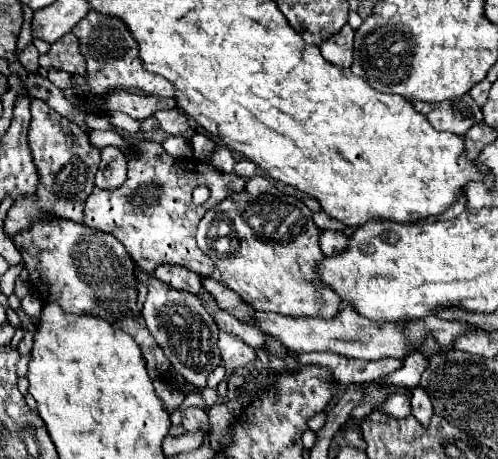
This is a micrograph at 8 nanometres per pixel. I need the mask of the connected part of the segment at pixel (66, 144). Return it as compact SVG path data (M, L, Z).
M34 98L30 104L32 120L28 130L28 144L34 156L34 164L40 174L38 194L30 198L18 198L6 216L6 232L14 234L26 228L34 216L60 216L70 218L74 222L82 222L84 202L94 190L94 176L100 164L100 150L92 146L90 138L74 124L70 124L64 116L58 116L46 100Z

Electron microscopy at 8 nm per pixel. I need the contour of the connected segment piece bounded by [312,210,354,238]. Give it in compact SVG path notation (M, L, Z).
M314 212L312 214L314 216L314 222L316 222L316 226L318 228L334 228L334 230L340 230L340 232L346 232L346 236L350 238L352 234L354 234L354 230L352 228L346 228L346 224L338 224L338 220L334 220L334 218L330 218L326 212Z

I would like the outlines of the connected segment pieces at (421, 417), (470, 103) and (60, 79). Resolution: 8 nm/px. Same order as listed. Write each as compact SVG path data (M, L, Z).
M422 386L410 388L408 390L408 396L410 396L410 404L412 404L412 416L422 426L428 426L430 424L430 418L432 418L432 404L430 404L430 398L428 398L426 390Z
M470 94L458 96L446 104L422 104L408 100L436 130L446 130L464 136L476 122L482 120L482 108L472 100Z
M51 68L47 77L56 87L63 91L72 87L71 75L67 72Z

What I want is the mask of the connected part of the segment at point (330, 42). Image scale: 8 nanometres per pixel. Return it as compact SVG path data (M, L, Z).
M346 24L340 32L326 38L322 42L320 50L322 50L322 56L328 62L338 64L340 68L350 68L350 64L352 64L352 46L354 46L354 30Z

